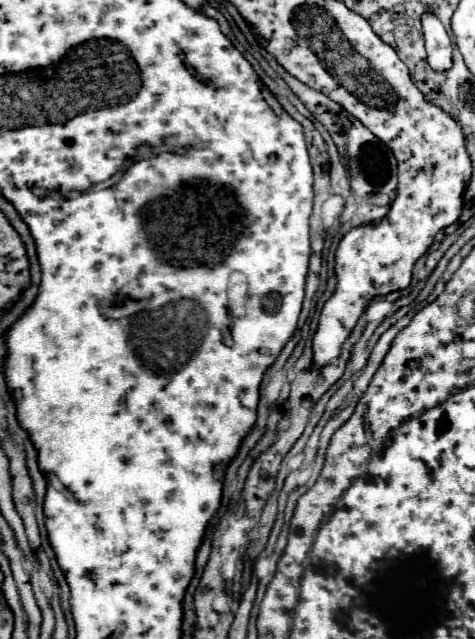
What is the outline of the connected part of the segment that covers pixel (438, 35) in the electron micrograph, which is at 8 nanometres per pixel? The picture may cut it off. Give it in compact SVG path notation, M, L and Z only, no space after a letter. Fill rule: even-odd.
M423 16L423 34L425 34L425 48L427 48L427 62L435 72L447 72L453 66L451 52L453 44L451 38L447 36L443 24L431 16Z

